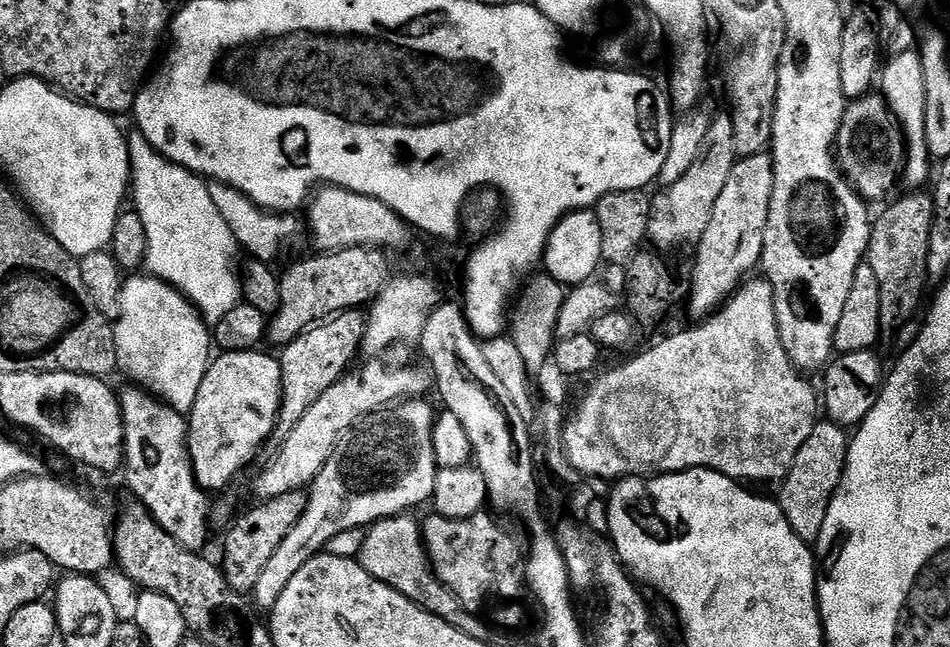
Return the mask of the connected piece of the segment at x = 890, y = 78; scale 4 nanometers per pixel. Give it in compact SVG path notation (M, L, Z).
M913 50L891 57L883 65L878 77L878 88L884 97L886 107L892 111L892 117L900 123L904 133L906 151L902 173L903 183L908 183L907 187L912 190L923 189L924 183L927 180L929 183L933 175L934 158L929 154L926 142L926 74L922 74L922 58L919 51Z

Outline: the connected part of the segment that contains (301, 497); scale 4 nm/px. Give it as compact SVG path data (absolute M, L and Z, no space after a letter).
M298 491L290 494L278 494L276 500L266 500L257 505L257 508L250 509L245 516L240 514L235 517L234 523L227 529L228 537L224 540L224 564L222 563L224 577L228 579L235 592L245 594L251 593L255 589L262 570L266 570L266 562L270 562L274 550L278 550L278 546L282 546L282 538L286 534L290 534L290 530L294 530L298 518L306 510L308 498L303 491Z

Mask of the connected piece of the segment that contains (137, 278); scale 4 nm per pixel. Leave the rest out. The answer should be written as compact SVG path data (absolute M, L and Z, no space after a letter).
M134 274L127 277L122 288L120 316L115 330L115 354L119 371L124 372L135 385L171 405L178 413L187 415L197 400L202 378L212 360L212 334L204 318L187 297L165 280L150 274Z

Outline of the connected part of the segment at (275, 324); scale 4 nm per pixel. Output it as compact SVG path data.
M344 248L341 252L326 252L315 254L309 260L300 260L288 272L288 277L283 277L280 289L282 298L280 308L268 321L269 341L273 340L277 346L283 346L294 342L307 328L313 328L316 324L323 324L325 320L341 313L363 309L371 305L372 301L380 295L380 291L388 285L390 273L388 273L388 260L379 248Z

